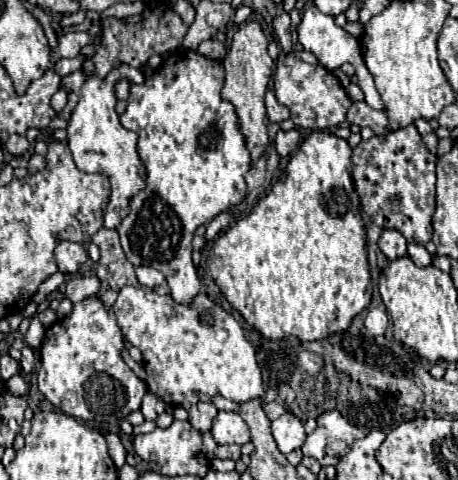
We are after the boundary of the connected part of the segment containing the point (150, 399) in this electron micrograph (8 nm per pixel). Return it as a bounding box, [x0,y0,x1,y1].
[140,393,166,421]

